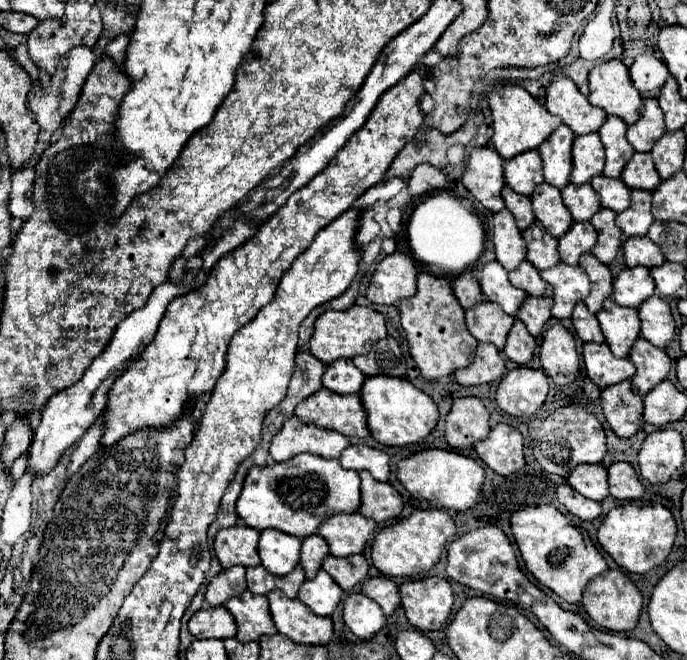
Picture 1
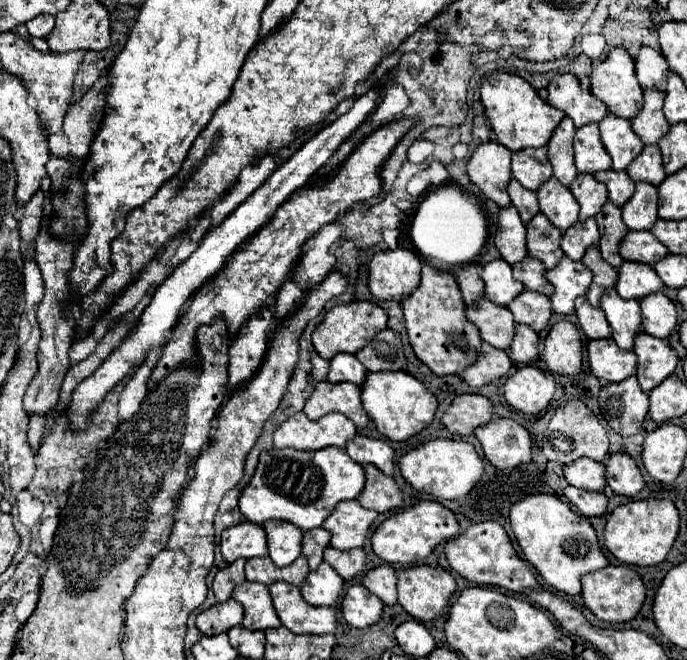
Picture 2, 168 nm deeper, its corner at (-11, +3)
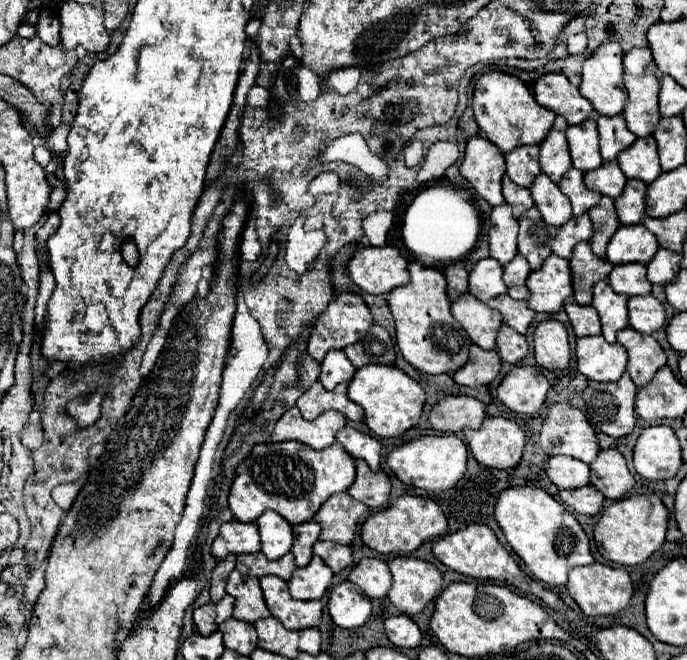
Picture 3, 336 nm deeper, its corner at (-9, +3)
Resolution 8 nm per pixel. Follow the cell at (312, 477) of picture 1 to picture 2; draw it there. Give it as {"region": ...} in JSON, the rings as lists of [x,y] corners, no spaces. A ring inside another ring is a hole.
{"region":[[[323,447],[317,451],[295,451],[295,449],[271,449],[259,455],[259,465],[243,489],[239,509],[253,523],[267,523],[281,519],[297,525],[303,531],[321,527],[331,515],[337,503],[345,499],[357,499],[365,485],[365,471],[355,465],[351,457],[339,447]]]}

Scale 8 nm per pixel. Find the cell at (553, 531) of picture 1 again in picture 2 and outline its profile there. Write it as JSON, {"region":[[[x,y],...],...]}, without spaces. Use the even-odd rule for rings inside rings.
{"region":[[[531,495],[511,507],[511,525],[525,559],[557,591],[581,595],[581,577],[609,565],[591,523],[555,495]]]}

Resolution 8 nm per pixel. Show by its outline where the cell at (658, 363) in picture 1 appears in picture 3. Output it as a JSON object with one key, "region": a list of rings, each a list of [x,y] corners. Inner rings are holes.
{"region":[[[625,327],[621,333],[617,333],[617,343],[627,349],[627,373],[637,387],[647,385],[667,361],[665,351],[651,335],[641,335],[631,327]]]}

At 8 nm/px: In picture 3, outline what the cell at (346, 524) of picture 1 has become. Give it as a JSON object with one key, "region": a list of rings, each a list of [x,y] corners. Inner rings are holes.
{"region":[[[341,491],[331,495],[321,509],[317,511],[317,515],[313,515],[313,521],[317,521],[321,525],[321,541],[333,541],[333,543],[341,543],[341,545],[349,545],[355,537],[357,525],[361,519],[365,519],[369,513],[369,509],[349,497],[349,493]]]}

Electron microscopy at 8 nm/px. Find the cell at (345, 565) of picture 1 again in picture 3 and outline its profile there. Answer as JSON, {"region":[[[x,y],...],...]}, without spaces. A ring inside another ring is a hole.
{"region":[[[317,541],[317,545],[313,545],[313,553],[319,555],[325,561],[325,565],[331,567],[333,573],[339,573],[353,565],[351,549],[347,545],[339,545],[331,541]]]}

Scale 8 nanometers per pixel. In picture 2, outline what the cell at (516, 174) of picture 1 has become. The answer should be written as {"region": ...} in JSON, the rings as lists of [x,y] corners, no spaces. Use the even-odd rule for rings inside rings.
{"region":[[[547,147],[523,149],[513,153],[511,173],[523,187],[537,191],[545,181],[553,177],[553,167],[547,157]]]}

